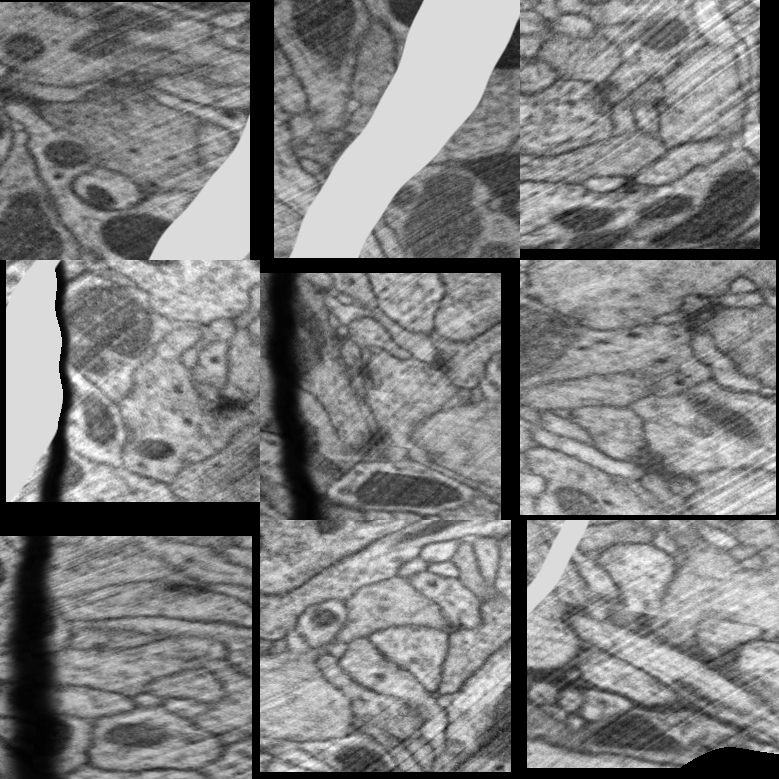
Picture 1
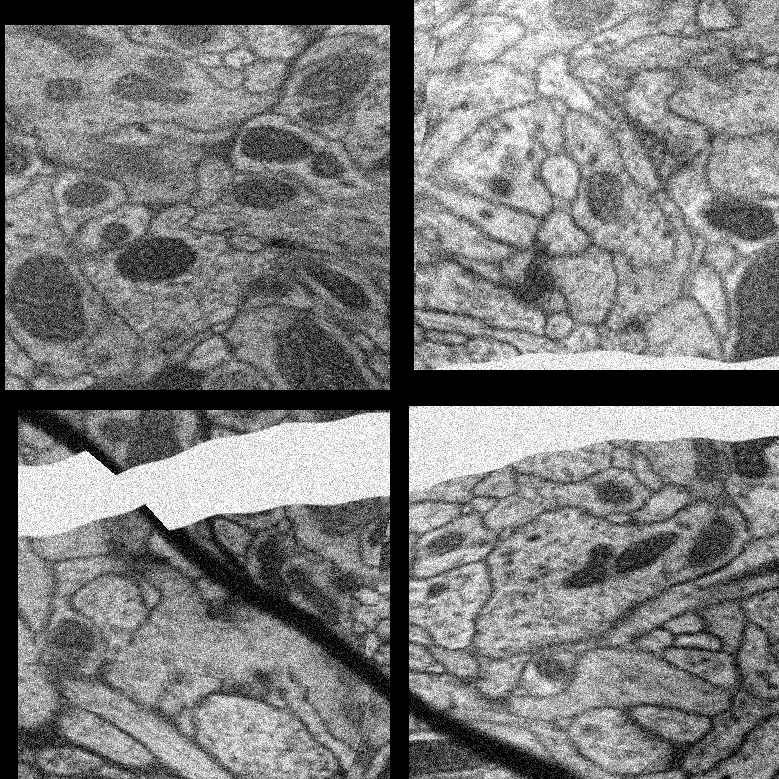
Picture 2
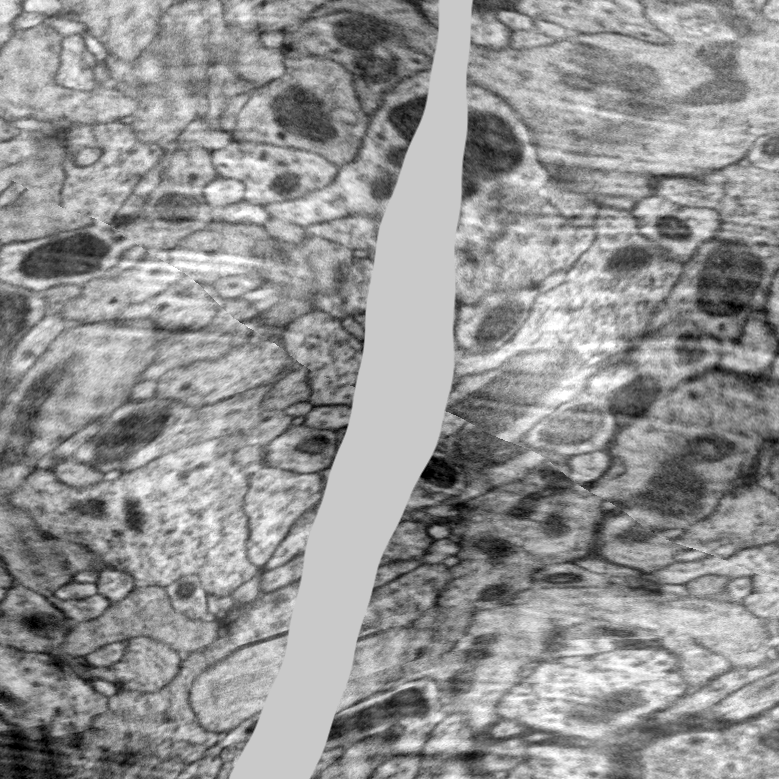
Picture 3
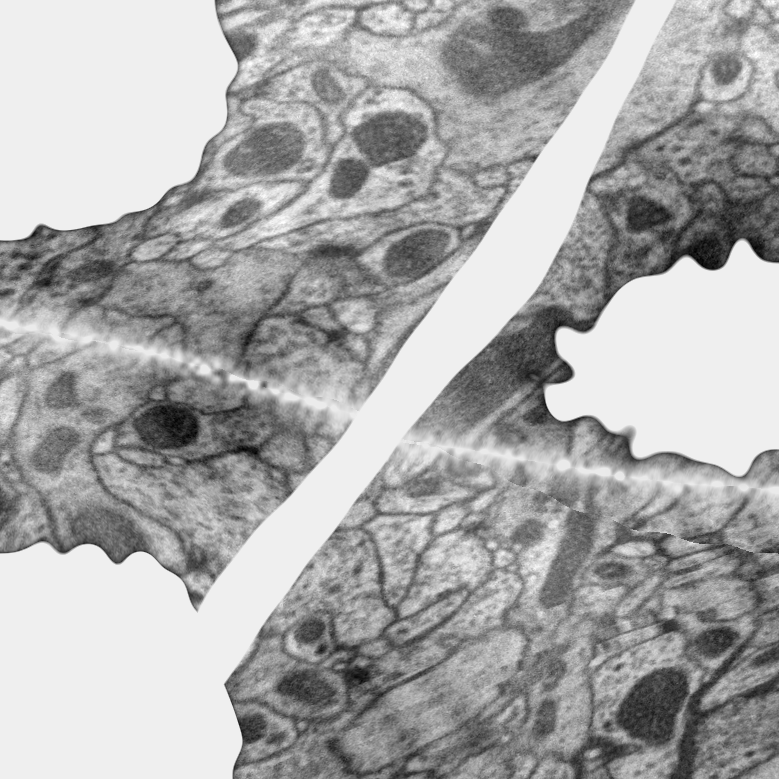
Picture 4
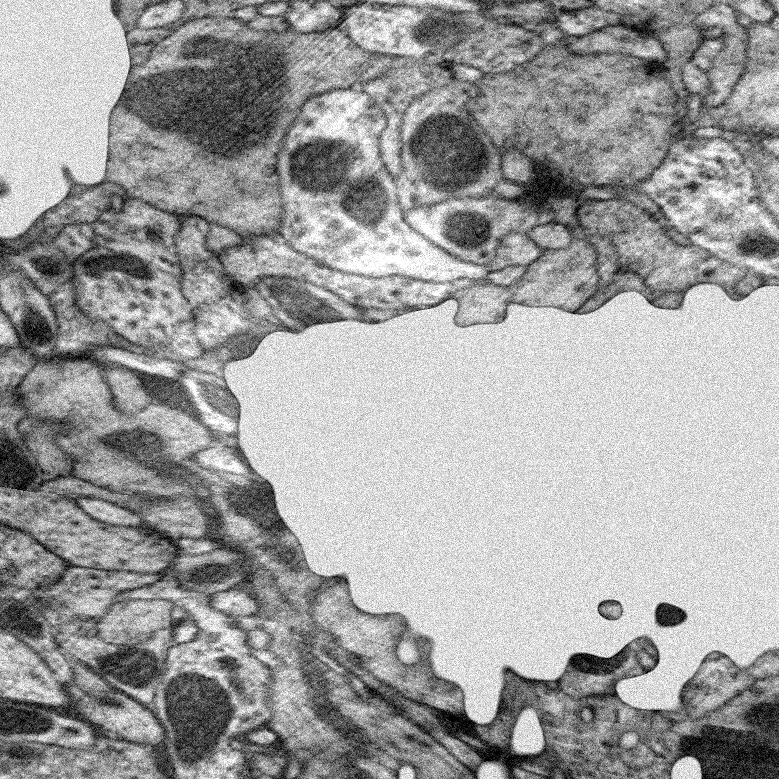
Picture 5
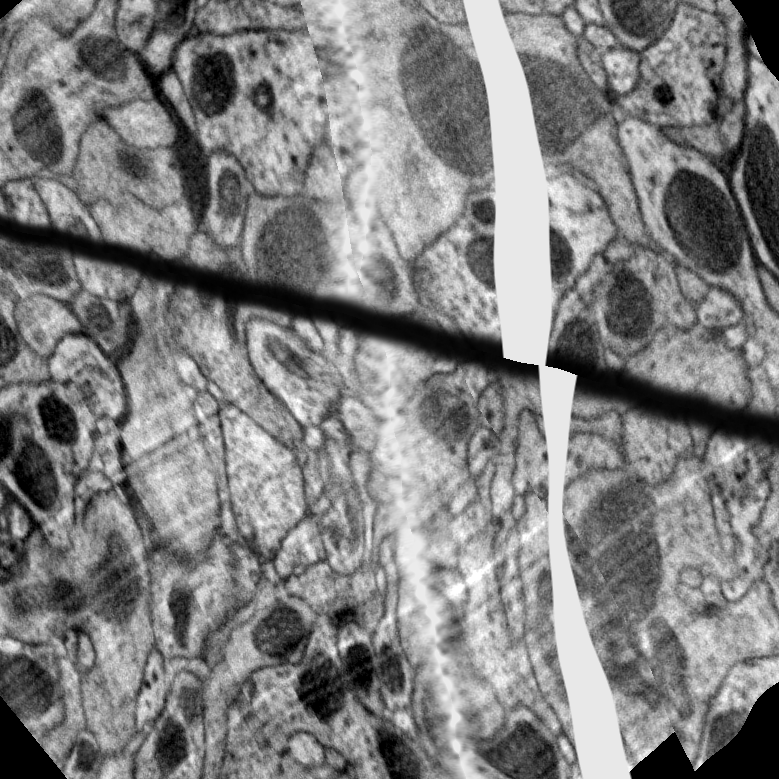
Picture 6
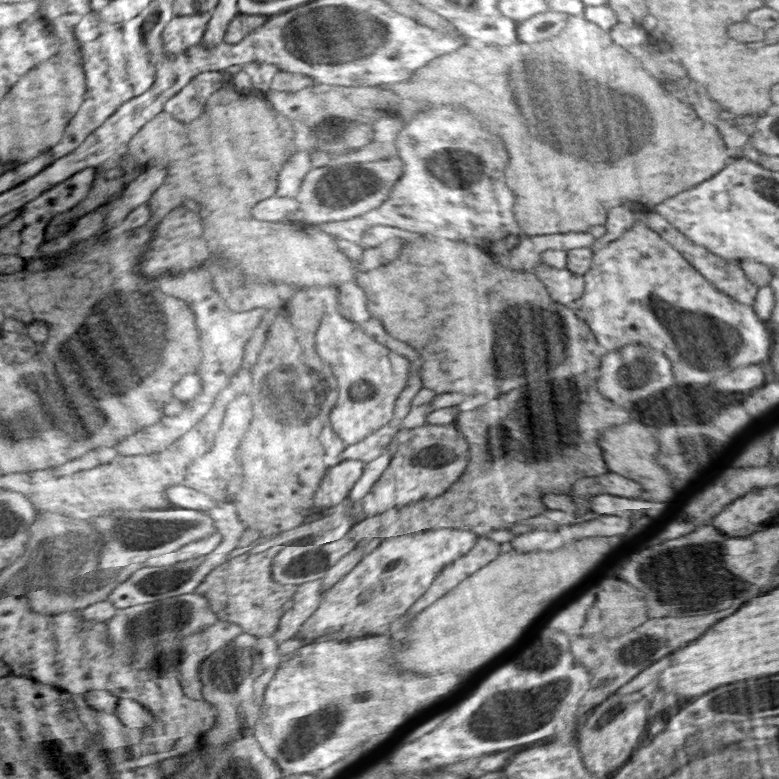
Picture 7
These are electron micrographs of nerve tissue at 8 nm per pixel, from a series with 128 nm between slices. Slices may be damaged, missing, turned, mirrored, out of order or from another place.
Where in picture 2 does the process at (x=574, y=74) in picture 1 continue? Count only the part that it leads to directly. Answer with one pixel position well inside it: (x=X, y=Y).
(x=589, y=288)

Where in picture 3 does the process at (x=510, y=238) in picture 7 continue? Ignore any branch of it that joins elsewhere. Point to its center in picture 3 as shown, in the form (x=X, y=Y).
(x=487, y=140)

